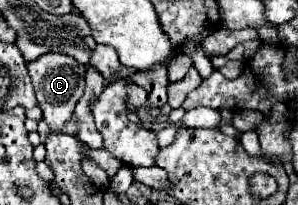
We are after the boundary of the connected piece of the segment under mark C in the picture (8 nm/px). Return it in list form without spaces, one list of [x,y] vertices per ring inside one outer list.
[[[47,53],[39,59],[27,63],[27,71],[31,75],[35,95],[39,99],[39,107],[43,109],[43,119],[47,125],[55,131],[59,131],[73,115],[75,103],[81,99],[85,89],[85,65],[81,65],[77,59],[63,55],[63,53]]]

